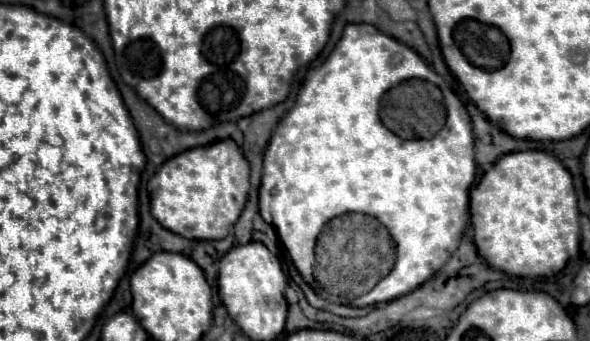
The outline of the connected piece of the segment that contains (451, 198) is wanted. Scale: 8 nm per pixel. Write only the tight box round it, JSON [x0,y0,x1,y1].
[260,23,476,307]

